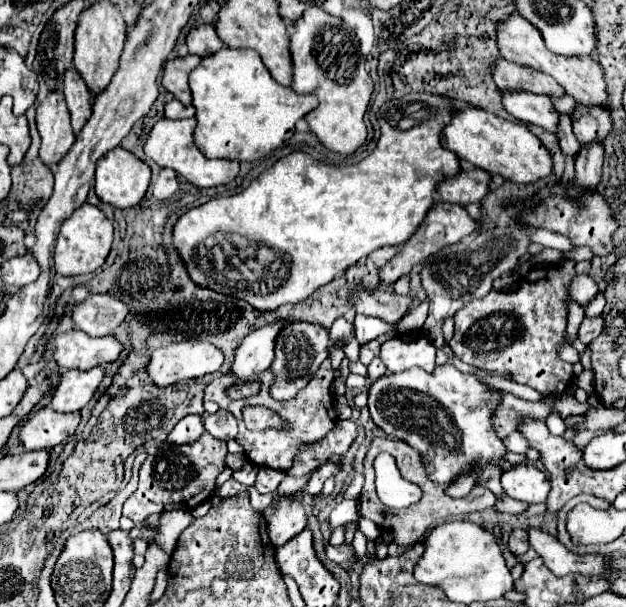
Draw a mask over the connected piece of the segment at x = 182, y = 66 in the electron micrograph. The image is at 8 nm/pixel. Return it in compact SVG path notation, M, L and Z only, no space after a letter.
M192 54L166 62L166 68L164 68L164 74L162 74L162 84L182 104L192 104L192 90L190 90L190 84L188 84L188 76L200 62L202 62L202 58L192 56Z

